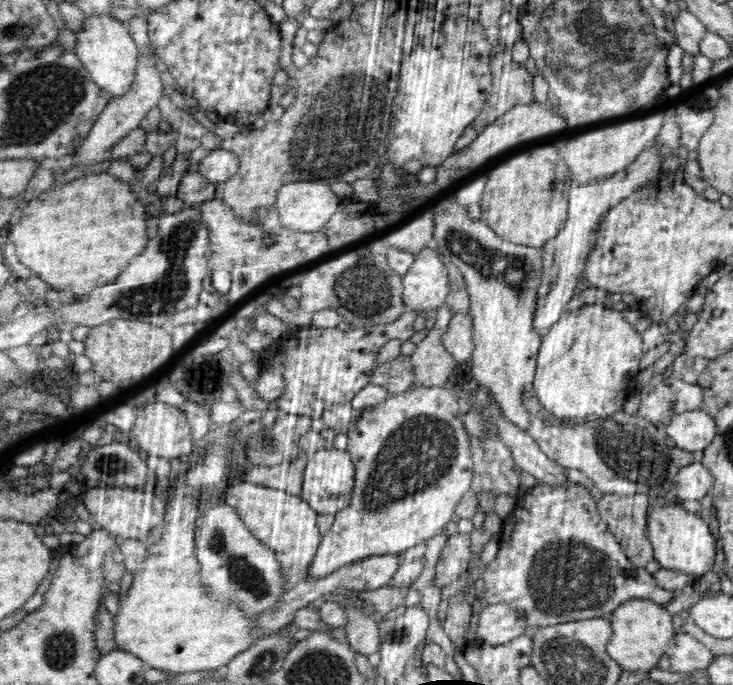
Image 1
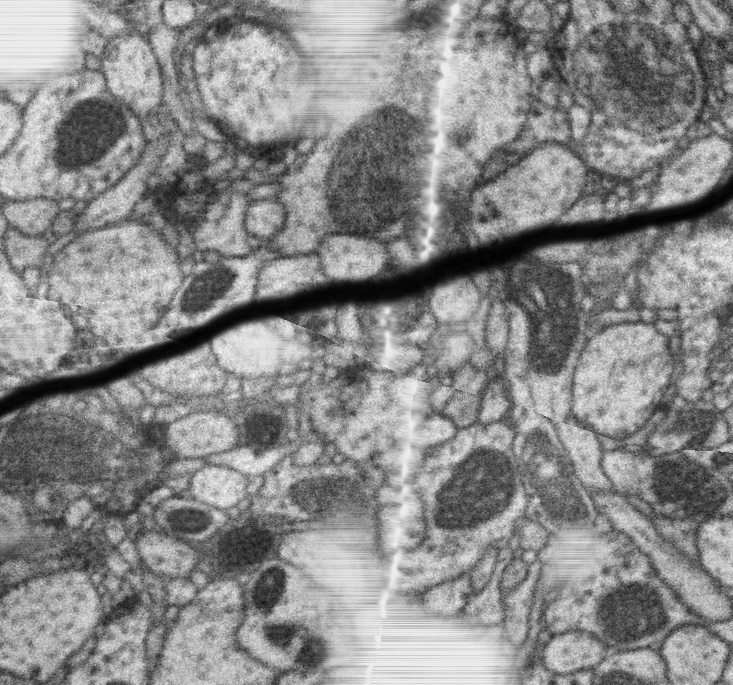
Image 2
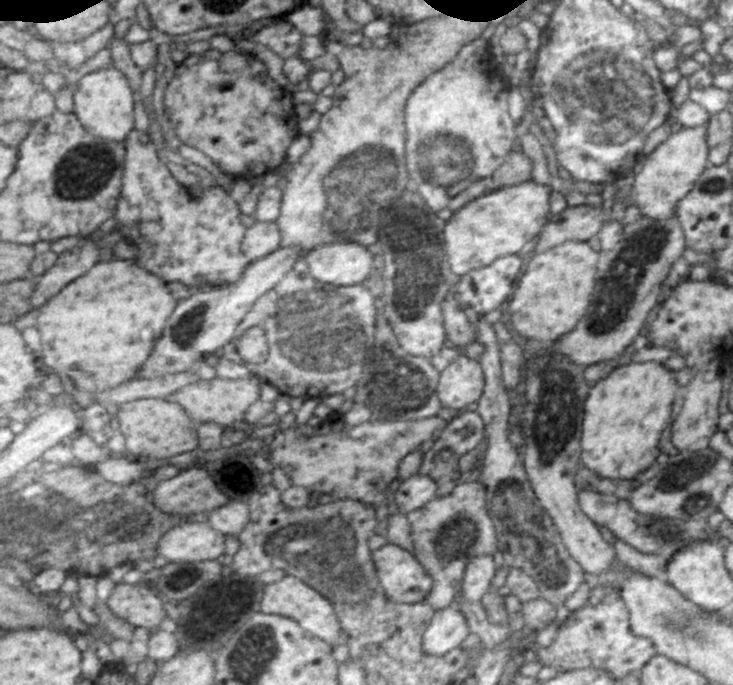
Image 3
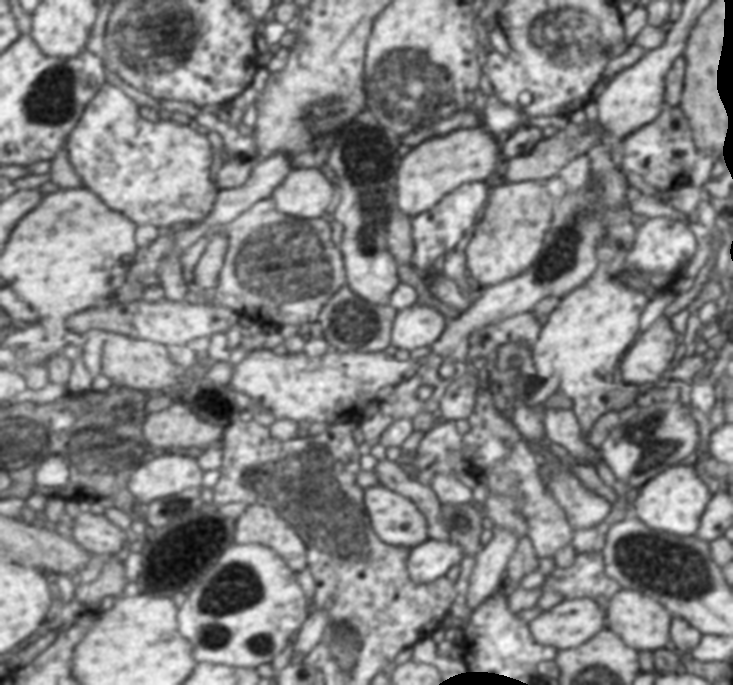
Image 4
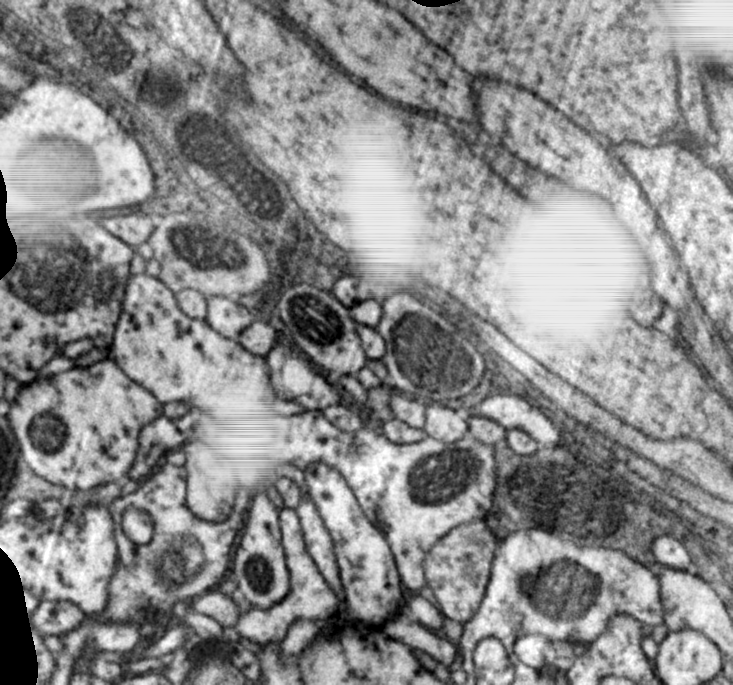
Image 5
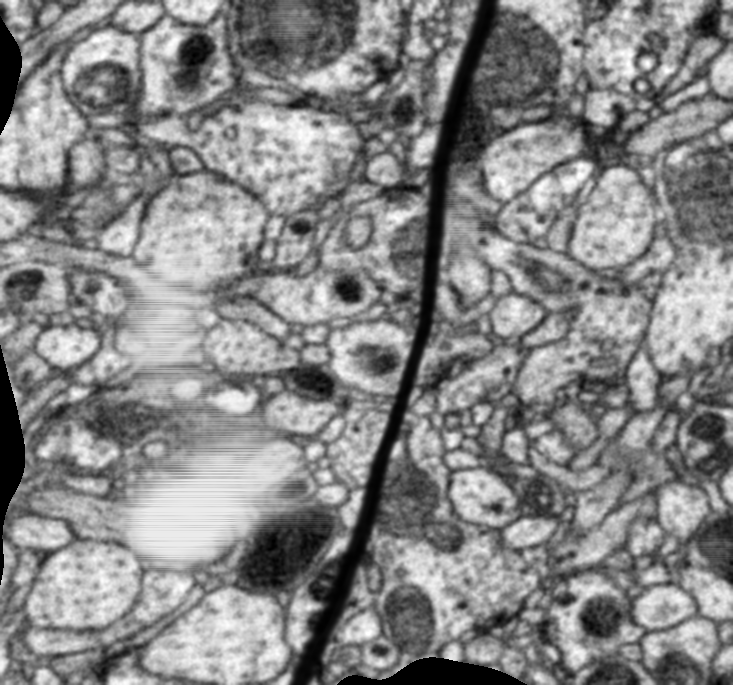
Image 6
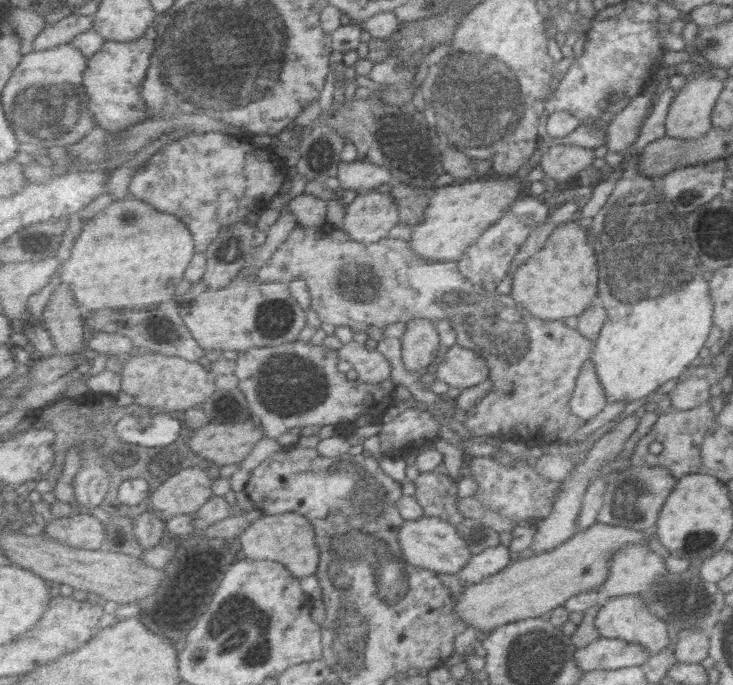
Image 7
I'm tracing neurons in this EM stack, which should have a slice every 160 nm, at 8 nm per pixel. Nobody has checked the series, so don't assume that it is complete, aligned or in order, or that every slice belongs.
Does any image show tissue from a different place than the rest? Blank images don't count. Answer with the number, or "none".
5

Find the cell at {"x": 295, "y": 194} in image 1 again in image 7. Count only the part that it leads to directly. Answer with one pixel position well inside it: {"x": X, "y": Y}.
{"x": 370, "y": 218}

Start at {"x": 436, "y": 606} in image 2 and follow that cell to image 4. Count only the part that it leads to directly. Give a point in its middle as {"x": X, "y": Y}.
{"x": 429, "y": 562}

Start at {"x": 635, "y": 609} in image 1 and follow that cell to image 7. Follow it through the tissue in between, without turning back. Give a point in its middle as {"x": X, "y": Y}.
{"x": 625, "y": 618}

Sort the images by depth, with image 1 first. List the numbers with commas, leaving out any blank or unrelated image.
1, 2, 3, 4, 6, 7

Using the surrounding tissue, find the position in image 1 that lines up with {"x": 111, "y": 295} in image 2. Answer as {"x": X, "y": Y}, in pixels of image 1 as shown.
{"x": 78, "y": 250}

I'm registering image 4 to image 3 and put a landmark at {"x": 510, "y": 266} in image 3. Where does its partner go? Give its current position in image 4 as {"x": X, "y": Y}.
{"x": 471, "y": 202}

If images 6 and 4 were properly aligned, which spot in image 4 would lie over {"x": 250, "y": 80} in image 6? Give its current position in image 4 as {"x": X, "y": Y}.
{"x": 111, "y": 97}

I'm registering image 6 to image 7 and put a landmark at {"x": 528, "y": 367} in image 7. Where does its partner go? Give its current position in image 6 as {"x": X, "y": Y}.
{"x": 580, "y": 320}

